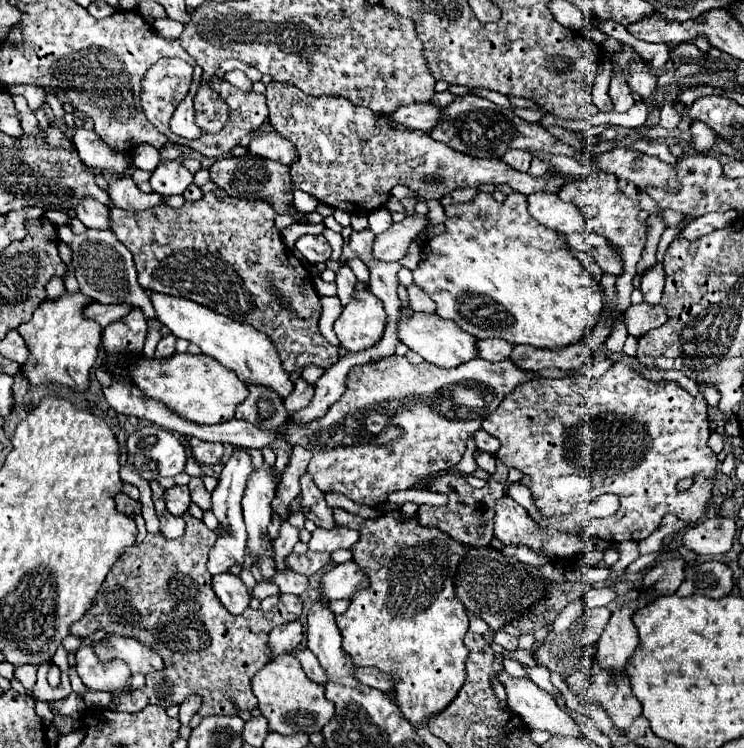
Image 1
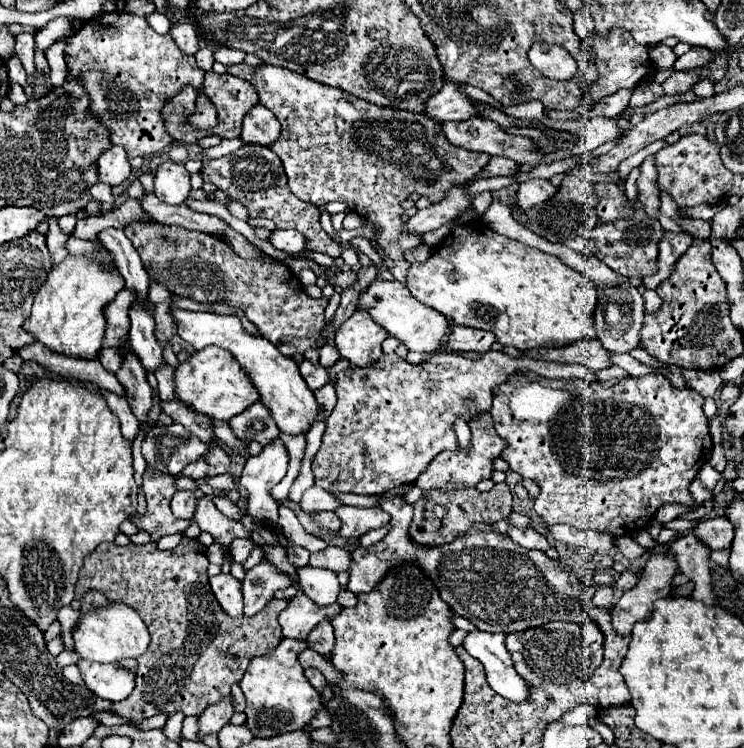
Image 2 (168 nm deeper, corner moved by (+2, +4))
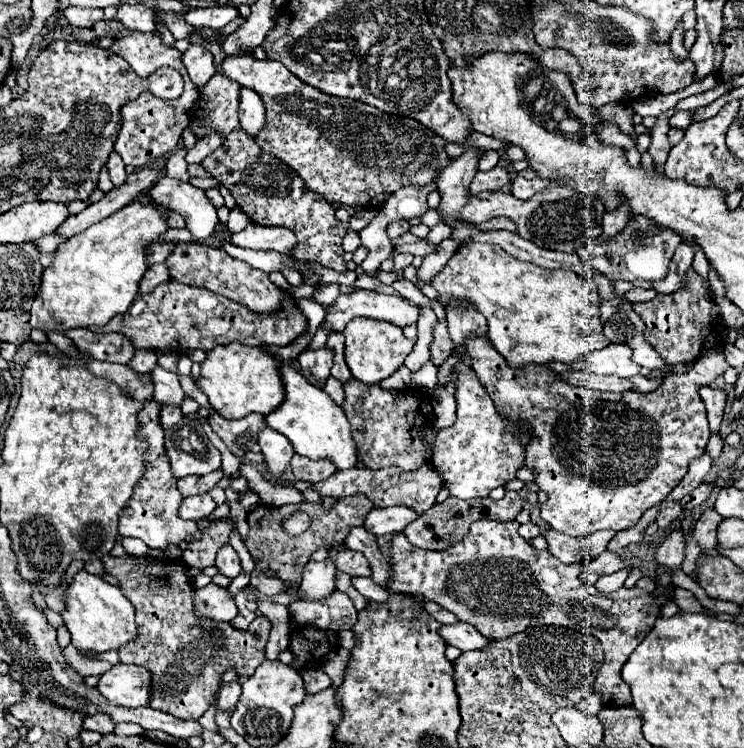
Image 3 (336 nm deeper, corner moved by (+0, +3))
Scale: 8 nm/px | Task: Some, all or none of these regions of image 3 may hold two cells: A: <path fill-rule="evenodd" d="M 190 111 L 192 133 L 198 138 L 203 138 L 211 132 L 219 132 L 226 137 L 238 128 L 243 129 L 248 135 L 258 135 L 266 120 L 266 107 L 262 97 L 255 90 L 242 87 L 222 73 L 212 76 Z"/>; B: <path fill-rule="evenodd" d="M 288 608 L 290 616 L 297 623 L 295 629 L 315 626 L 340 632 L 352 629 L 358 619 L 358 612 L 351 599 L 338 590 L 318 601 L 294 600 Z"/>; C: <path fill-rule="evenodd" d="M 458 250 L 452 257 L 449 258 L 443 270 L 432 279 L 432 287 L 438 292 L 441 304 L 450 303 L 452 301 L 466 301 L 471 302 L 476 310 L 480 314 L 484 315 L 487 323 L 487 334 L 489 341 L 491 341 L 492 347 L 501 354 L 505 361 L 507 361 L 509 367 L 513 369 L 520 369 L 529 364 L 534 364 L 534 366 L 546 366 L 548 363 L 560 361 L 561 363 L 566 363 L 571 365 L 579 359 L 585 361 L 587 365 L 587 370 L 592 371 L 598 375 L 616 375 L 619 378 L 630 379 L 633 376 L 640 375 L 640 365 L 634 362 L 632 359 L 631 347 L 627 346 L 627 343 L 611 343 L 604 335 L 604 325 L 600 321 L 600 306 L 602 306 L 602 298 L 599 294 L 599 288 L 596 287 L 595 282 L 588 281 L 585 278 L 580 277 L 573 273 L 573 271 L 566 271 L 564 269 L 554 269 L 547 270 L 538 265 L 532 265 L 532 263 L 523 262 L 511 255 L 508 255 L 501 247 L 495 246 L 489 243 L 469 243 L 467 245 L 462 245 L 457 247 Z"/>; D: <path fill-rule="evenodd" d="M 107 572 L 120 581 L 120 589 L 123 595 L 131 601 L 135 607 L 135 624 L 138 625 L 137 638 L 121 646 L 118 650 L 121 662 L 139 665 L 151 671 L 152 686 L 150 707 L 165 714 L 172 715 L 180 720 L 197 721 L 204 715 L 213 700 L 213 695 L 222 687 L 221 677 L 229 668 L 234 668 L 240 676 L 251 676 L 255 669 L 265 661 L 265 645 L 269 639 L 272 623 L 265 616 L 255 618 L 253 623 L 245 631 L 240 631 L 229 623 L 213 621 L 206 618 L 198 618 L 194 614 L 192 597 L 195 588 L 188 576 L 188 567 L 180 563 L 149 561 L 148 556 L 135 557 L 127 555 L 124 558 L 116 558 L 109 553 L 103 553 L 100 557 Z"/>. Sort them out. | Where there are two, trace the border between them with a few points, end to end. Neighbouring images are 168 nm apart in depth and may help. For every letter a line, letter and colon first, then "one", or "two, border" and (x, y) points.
A: two, border (241, 86), (237, 109), (240, 127)
B: one
C: two, border (610, 344), (593, 350), (581, 358)
D: one

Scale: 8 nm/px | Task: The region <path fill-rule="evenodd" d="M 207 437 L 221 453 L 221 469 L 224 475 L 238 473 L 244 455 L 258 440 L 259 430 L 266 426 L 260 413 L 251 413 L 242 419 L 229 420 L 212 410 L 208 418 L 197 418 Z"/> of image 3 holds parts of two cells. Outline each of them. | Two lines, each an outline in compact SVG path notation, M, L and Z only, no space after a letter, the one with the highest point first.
M212 410L208 415L209 425L229 448L229 451L243 461L244 455L251 445L258 440L259 430L266 426L260 413L251 413L242 419L229 420Z
M199 417L197 418L197 421L199 421L199 424L202 425L203 431L207 433L207 437L209 437L209 440L217 449L219 449L219 453L221 453L221 469L224 471L224 475L231 476L233 474L238 473L239 468L241 467L242 460L240 460L238 457L235 457L231 451L229 451L229 448L221 441L221 438L211 429L209 425L209 420L206 417Z

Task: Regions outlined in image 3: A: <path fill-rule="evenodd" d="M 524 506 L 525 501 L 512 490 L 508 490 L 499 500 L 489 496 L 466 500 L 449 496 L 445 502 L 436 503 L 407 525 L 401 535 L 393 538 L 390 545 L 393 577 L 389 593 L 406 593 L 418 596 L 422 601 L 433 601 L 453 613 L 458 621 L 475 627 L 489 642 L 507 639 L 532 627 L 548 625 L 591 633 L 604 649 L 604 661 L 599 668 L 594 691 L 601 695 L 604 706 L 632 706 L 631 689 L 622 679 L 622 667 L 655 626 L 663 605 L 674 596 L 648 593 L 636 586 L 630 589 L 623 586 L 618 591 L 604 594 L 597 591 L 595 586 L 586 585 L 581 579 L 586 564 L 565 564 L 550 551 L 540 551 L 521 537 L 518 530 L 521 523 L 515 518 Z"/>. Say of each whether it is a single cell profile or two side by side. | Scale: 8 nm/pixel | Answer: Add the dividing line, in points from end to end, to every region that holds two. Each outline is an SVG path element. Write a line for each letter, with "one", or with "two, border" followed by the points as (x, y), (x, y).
A: two, border (514, 520), (477, 519), (469, 527), (465, 536), (442, 550), (420, 548), (401, 535)

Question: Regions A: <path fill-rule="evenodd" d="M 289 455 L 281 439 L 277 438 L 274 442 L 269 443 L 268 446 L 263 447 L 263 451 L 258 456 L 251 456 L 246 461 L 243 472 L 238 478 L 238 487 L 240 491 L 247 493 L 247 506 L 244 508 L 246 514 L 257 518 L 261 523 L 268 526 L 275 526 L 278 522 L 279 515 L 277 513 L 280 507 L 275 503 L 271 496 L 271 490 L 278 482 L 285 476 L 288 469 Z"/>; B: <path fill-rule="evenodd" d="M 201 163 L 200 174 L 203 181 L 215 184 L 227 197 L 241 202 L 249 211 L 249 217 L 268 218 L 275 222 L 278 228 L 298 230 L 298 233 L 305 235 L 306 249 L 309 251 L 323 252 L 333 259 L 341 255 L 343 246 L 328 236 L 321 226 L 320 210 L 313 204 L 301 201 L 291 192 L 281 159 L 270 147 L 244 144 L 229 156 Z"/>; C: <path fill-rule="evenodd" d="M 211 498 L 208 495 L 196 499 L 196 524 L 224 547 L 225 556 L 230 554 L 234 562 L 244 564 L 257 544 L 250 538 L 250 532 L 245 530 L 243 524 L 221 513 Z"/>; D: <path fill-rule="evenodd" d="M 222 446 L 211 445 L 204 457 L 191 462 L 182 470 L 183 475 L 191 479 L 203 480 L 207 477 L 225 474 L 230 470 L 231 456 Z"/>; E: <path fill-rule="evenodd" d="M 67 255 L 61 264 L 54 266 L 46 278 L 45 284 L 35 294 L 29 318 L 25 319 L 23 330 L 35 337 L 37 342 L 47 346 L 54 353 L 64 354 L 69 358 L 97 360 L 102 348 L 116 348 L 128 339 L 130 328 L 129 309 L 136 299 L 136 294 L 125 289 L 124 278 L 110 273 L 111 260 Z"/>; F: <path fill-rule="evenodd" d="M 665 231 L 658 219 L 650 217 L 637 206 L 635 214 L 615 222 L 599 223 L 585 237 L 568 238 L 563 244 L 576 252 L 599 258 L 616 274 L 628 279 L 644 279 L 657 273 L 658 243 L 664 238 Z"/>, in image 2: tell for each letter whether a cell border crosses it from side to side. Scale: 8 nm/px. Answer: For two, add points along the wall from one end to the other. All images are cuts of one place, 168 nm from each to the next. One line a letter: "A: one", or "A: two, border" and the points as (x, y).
A: one
B: one
C: two, border (249, 538), (235, 538), (229, 544), (227, 549), (229, 553)
D: one
E: two, border (124, 289), (102, 309), (105, 320), (102, 347)
F: one

